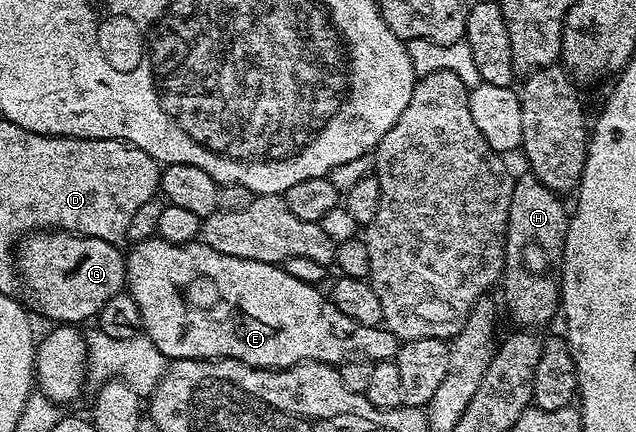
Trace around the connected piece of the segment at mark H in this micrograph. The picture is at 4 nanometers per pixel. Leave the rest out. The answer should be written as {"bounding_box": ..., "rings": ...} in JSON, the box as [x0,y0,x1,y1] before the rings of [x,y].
{"bounding_box":[503,174,570,330],"rings":[[[532,174],[518,175],[513,182],[511,190],[511,210],[507,218],[507,234],[505,235],[505,270],[503,273],[503,285],[505,284],[505,304],[509,307],[509,312],[518,320],[518,325],[524,326],[529,330],[540,329],[540,324],[545,324],[553,315],[558,315],[559,305],[561,303],[561,282],[559,279],[559,265],[563,258],[563,250],[565,249],[565,239],[567,238],[567,226],[569,225],[570,213],[565,212],[565,204],[558,193],[551,191],[547,186],[543,186],[543,182],[539,182],[539,178],[535,178]]]}

